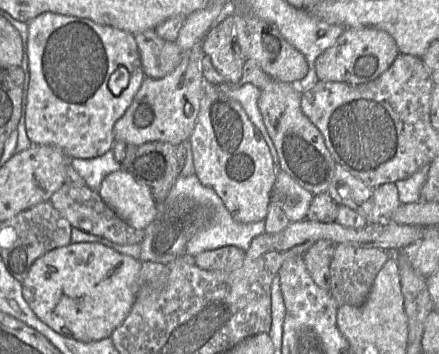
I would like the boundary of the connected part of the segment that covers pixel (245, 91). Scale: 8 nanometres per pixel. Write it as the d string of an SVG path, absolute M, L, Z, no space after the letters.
M225 81L222 83L222 85L217 87L228 97L238 101L242 105L249 119L259 130L264 140L266 141L272 155L273 163L275 164L275 167L278 168L279 157L277 154L277 150L268 133L261 111L258 106L258 100L260 98L261 90L251 83L247 83L238 89L231 89L230 85L233 84Z

